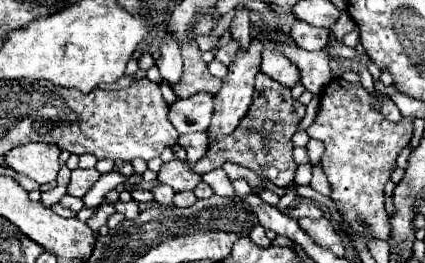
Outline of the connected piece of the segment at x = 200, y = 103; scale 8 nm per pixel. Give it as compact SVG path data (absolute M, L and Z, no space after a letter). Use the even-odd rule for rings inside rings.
M197 93L189 99L179 99L169 109L169 121L179 133L207 131L213 115L213 95Z

